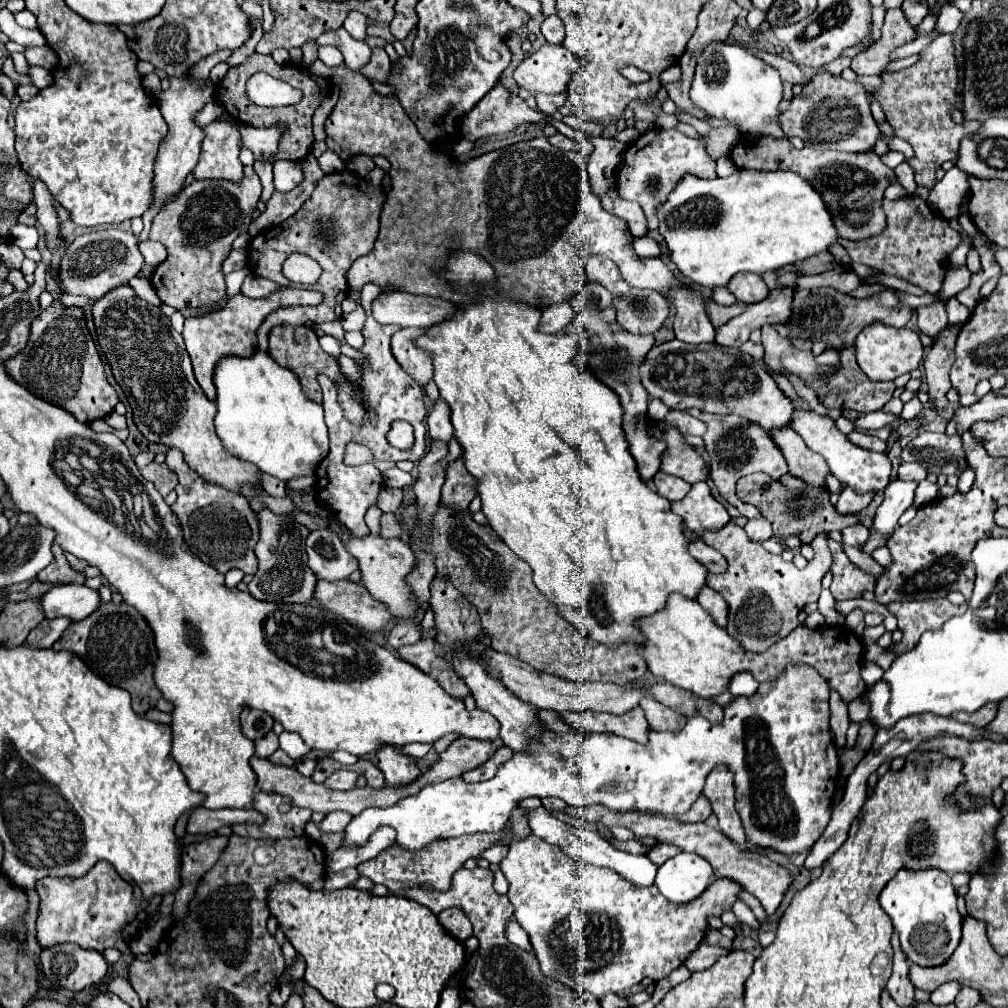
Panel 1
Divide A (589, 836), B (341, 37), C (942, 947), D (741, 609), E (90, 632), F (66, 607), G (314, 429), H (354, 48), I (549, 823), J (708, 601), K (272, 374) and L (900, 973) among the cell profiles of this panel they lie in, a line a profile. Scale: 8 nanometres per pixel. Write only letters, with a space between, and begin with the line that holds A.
A I
B H
C
D
E
F
G K
J
L

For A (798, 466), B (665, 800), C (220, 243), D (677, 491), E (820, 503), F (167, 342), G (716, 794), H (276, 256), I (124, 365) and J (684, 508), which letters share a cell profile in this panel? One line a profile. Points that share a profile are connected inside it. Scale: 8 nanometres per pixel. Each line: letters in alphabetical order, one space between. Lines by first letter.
A
B
C
D
E
F I
G
H
J

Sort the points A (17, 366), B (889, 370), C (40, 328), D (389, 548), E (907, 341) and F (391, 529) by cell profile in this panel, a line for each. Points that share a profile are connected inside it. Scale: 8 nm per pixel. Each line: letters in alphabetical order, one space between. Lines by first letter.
A C
B E
D
F

